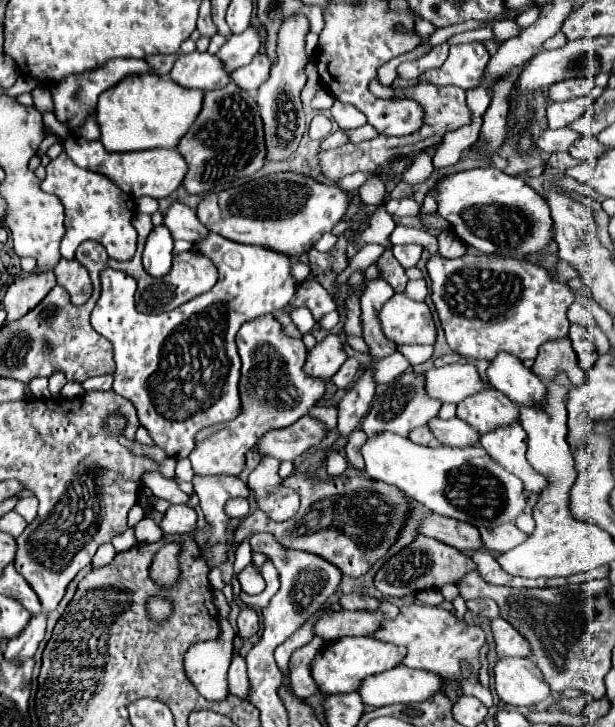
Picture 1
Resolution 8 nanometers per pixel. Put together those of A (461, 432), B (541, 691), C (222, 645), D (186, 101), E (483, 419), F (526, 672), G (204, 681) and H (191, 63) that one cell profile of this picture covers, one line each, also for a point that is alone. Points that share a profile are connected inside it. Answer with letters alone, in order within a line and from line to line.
A
B F
C G
D
E
H

